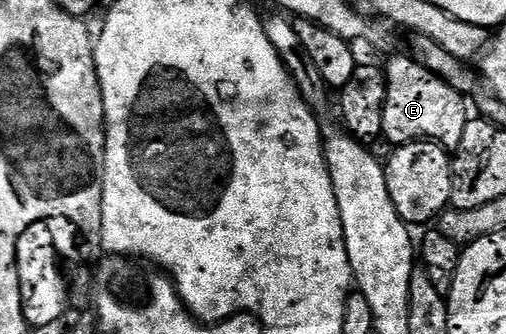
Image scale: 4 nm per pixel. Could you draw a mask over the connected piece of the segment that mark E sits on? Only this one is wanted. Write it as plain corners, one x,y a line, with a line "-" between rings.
395,57
385,65
387,98
383,137
395,147
410,141
437,141
444,149
454,151
459,148
469,120
464,94
440,79
422,60
411,57

